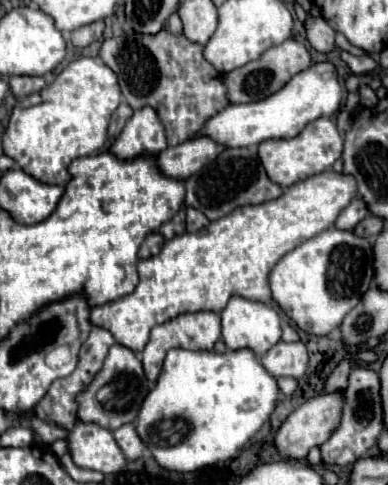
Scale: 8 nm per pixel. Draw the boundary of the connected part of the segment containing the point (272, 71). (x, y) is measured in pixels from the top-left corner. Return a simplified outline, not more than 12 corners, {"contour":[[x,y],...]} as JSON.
{"contour":[[289,38],[225,74],[233,104],[263,100],[307,70],[309,50]]}

